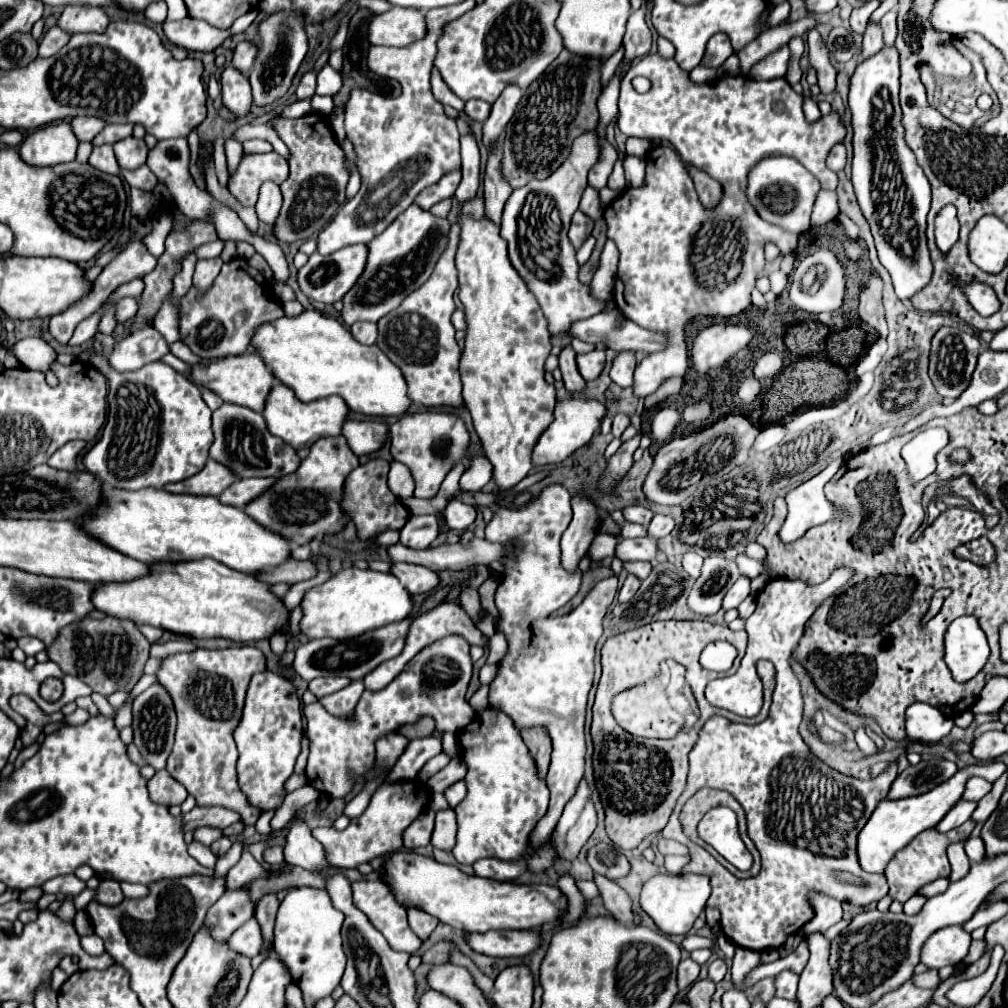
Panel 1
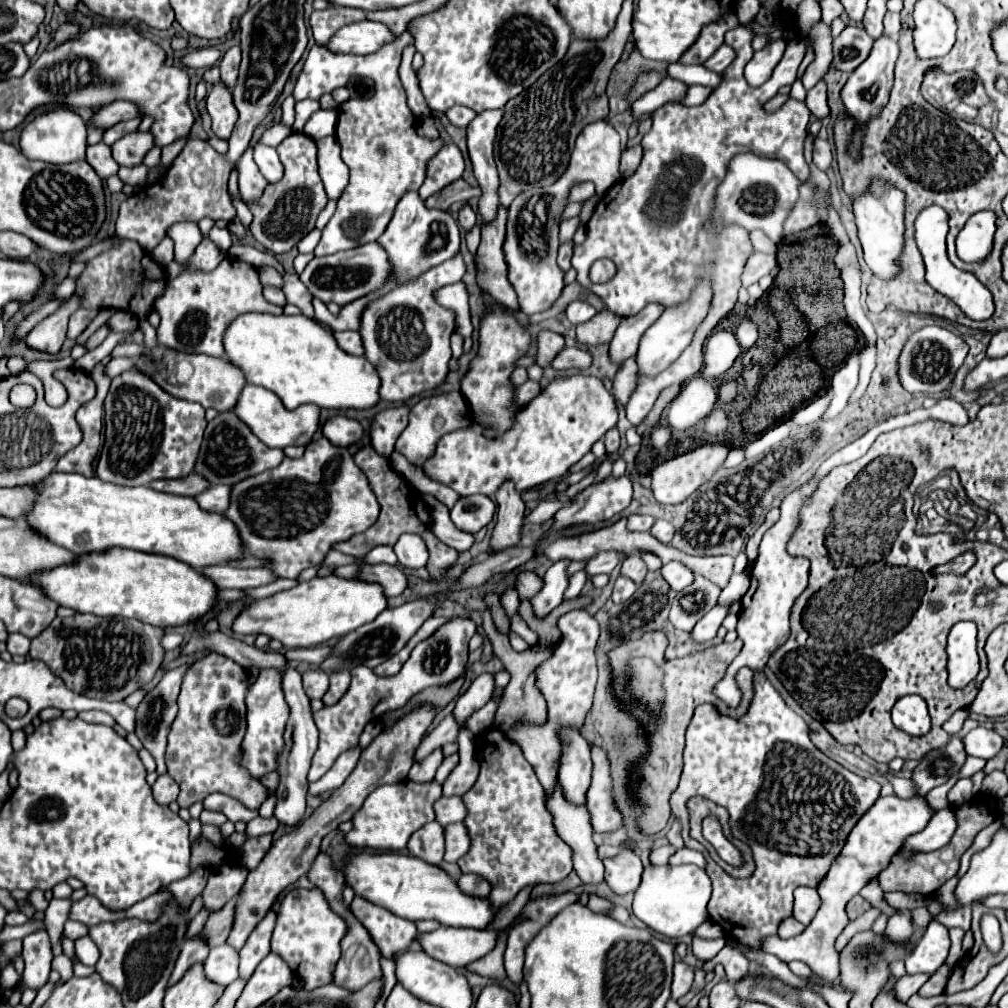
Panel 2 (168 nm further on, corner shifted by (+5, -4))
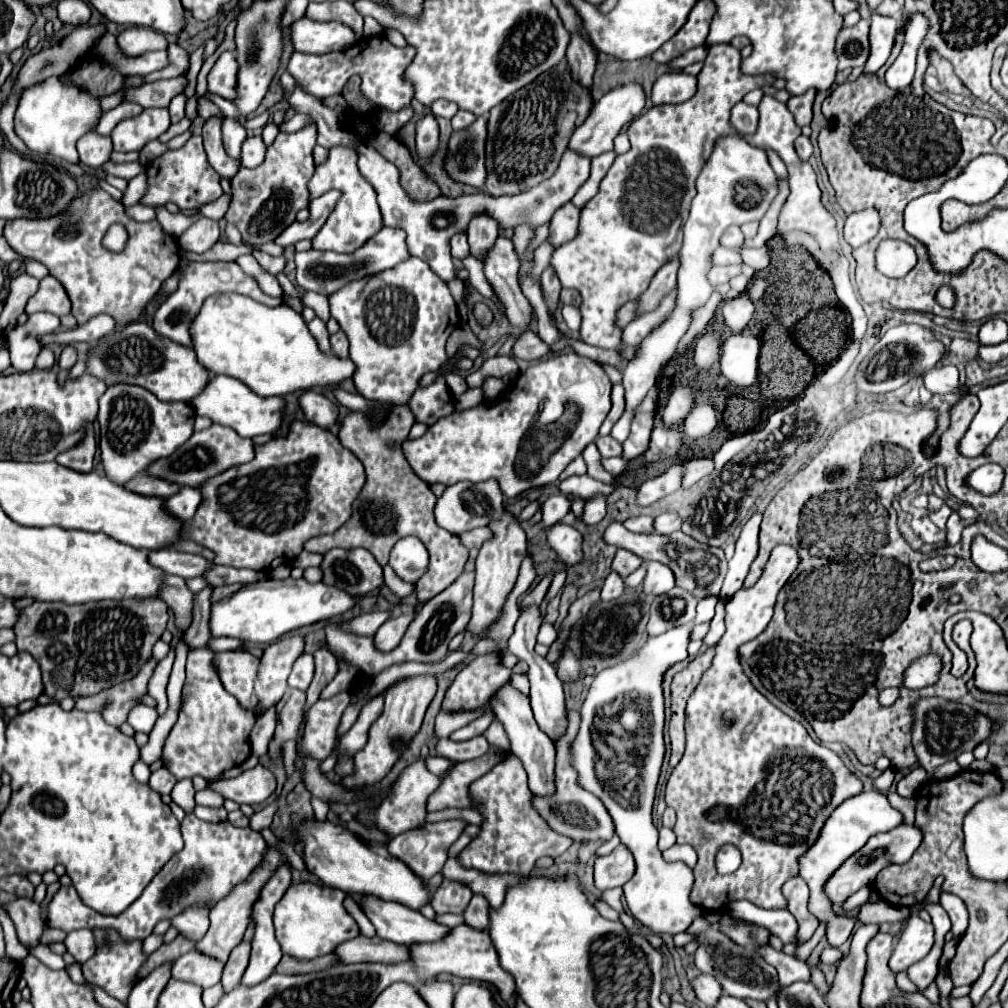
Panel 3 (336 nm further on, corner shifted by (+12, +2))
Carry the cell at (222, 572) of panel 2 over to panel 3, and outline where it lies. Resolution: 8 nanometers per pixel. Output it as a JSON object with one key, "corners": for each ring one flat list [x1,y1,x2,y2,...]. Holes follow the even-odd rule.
{"corners":[[156,549,148,551,148,561,156,569,162,569,164,573,172,573,184,579,192,577,202,577,202,573,212,565,212,561,204,559,202,555,192,555,192,553,182,553,176,549]]}

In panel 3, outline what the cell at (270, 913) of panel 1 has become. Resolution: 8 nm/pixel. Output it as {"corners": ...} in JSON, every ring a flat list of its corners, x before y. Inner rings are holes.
{"corners":[[240,943,230,953,230,959,224,965,224,973,222,973,222,981,220,981,226,993,232,991,240,983,240,979,244,975,244,969,248,965,248,949,250,949,250,943]]}

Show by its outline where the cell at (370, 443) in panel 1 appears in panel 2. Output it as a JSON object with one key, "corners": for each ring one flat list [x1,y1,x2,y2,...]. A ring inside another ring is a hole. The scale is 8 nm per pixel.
{"corners":[[337,415,325,421,323,435,337,447,349,447,363,439,363,427,353,419]]}

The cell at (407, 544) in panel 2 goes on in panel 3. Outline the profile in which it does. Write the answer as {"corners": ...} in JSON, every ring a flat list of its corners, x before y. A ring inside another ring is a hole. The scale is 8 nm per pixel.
{"corners":[[406,537,394,545,390,553,390,567,402,581,416,583,428,571,428,559,430,555,422,541,416,537]]}

